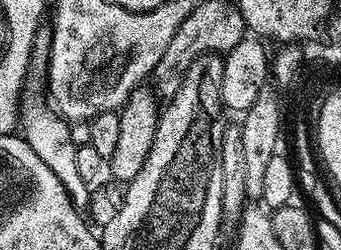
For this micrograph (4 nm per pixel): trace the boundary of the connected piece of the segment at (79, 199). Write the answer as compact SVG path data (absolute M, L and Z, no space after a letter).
M42 27L37 30L33 46L31 47L31 55L29 56L29 75L28 75L28 92L33 92L29 97L29 103L20 108L19 111L19 129L25 138L25 142L31 147L31 151L35 151L35 155L39 155L39 159L43 159L43 163L47 163L47 167L51 167L51 171L55 171L55 175L59 178L59 183L63 183L63 191L67 191L67 195L71 199L71 203L76 209L88 210L89 197L91 191L87 187L87 183L83 183L83 178L79 176L79 170L75 155L77 154L77 146L71 141L70 122L64 117L58 115L49 104L46 94L42 92L43 85L37 80L44 78L49 71L49 56L51 55L51 35L52 28Z

